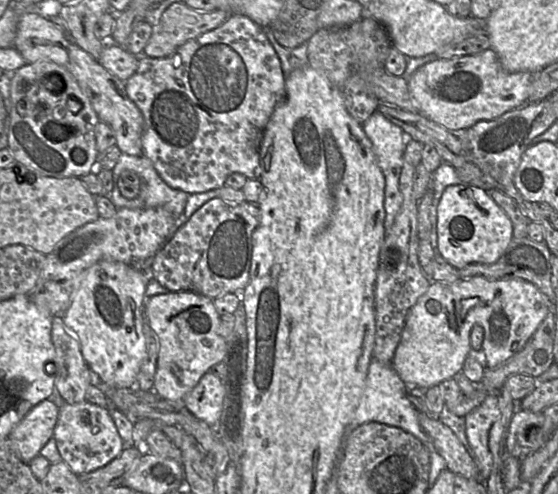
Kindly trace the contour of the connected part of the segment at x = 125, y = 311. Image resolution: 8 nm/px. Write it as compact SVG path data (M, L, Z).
M103 260L76 279L66 311L60 315L65 327L77 339L91 371L107 388L133 389L146 356L143 313L146 287L152 272L136 271L131 264Z

